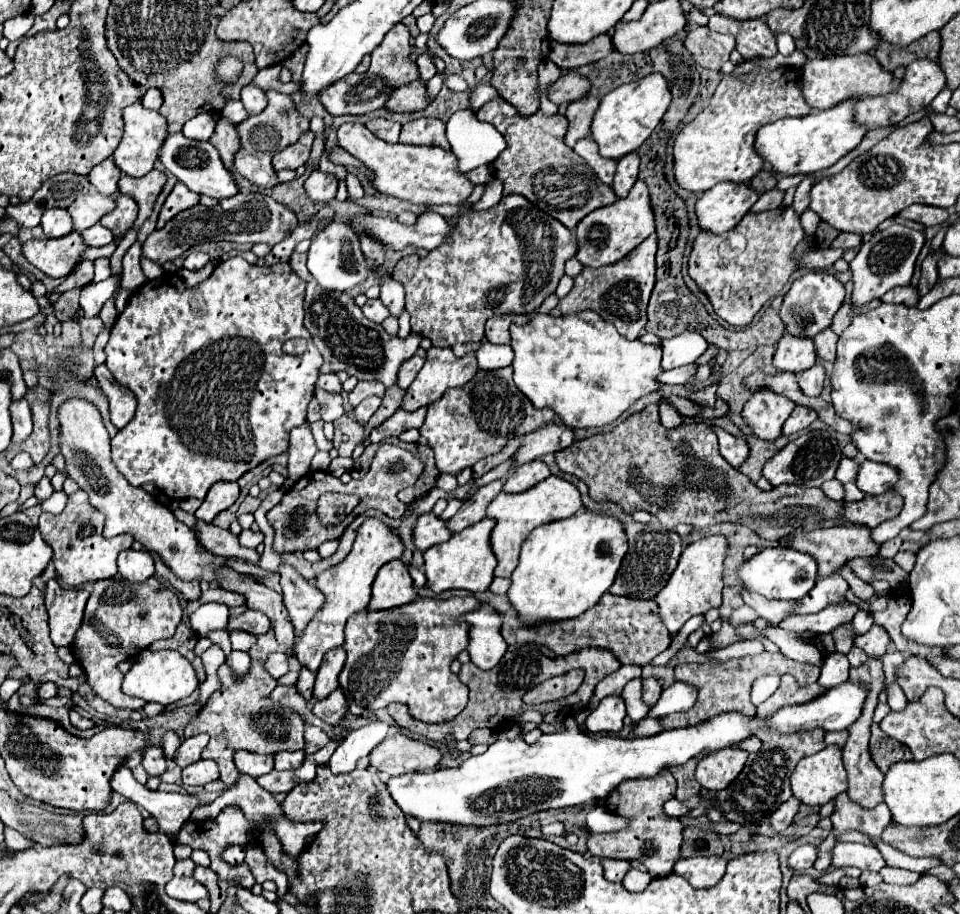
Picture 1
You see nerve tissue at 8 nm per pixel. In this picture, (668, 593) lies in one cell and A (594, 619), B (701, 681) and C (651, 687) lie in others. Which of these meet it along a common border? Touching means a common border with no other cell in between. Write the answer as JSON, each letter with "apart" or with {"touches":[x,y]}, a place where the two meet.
{"A":{"touches":[660,618]},"B":"apart","C":"apart"}

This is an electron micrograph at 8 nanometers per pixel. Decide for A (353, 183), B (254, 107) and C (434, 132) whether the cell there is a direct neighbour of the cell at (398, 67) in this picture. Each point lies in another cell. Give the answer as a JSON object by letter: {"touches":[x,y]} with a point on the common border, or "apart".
{"A":"apart","B":"apart","C":"apart"}

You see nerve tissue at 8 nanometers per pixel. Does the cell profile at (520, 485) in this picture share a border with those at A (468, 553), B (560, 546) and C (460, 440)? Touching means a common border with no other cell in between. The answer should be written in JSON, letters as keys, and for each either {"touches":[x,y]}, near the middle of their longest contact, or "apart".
{"A":"apart","B":"apart","C":"apart"}

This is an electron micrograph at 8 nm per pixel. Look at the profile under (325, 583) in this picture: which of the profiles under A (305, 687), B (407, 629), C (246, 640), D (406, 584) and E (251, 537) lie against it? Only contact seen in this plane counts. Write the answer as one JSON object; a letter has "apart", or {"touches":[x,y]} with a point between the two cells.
{"A":{"touches":[307,669]},"B":{"touches":[347,622]},"C":"apart","D":{"touches":[375,578]},"E":"apart"}

